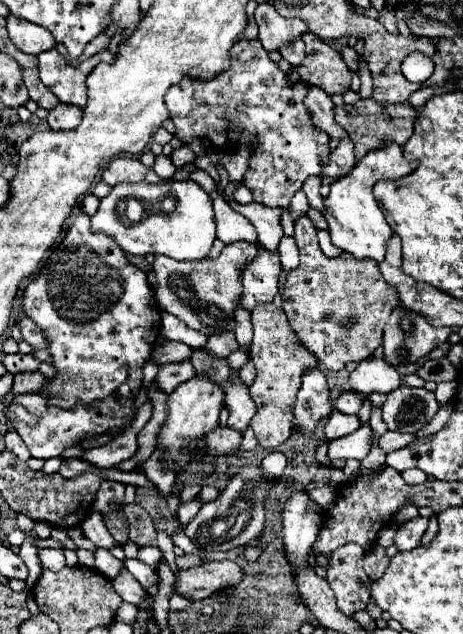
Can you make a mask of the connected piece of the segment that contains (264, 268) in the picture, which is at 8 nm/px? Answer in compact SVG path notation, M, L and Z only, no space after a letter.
M261 250L243 272L241 306L251 312L255 306L271 304L279 290L279 272L279 254Z

